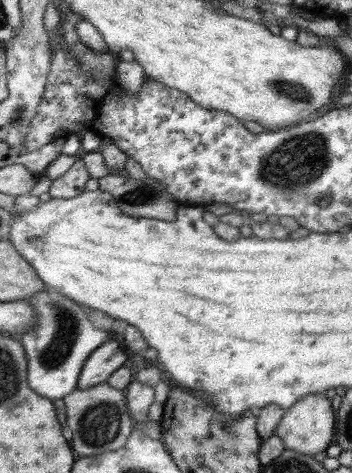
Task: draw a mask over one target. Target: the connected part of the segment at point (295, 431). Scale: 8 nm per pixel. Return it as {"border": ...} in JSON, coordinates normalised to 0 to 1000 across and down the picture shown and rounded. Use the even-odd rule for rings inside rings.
{"border":[[[886,833],[866,837],[835,858],[810,865],[781,918],[798,928],[813,949],[847,958],[889,962],[926,953],[926,947],[949,930],[955,850],[938,848],[923,833]]]}

